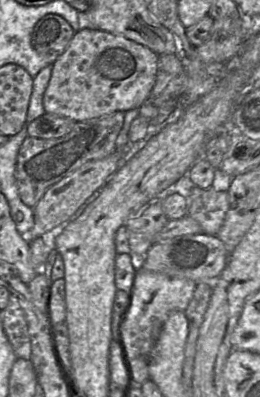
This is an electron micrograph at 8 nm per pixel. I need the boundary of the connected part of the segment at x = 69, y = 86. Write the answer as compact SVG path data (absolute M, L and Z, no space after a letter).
M98 29L79 30L75 33L66 50L51 65L52 70L50 80L43 95L43 107L45 113L65 117L75 122L81 122L89 119L102 117L116 111L126 112L131 109L139 108L146 100L146 98L149 96L155 84L158 69L158 58L159 56L151 49L143 45L140 45L132 40L129 40L123 37L122 35L112 34Z

